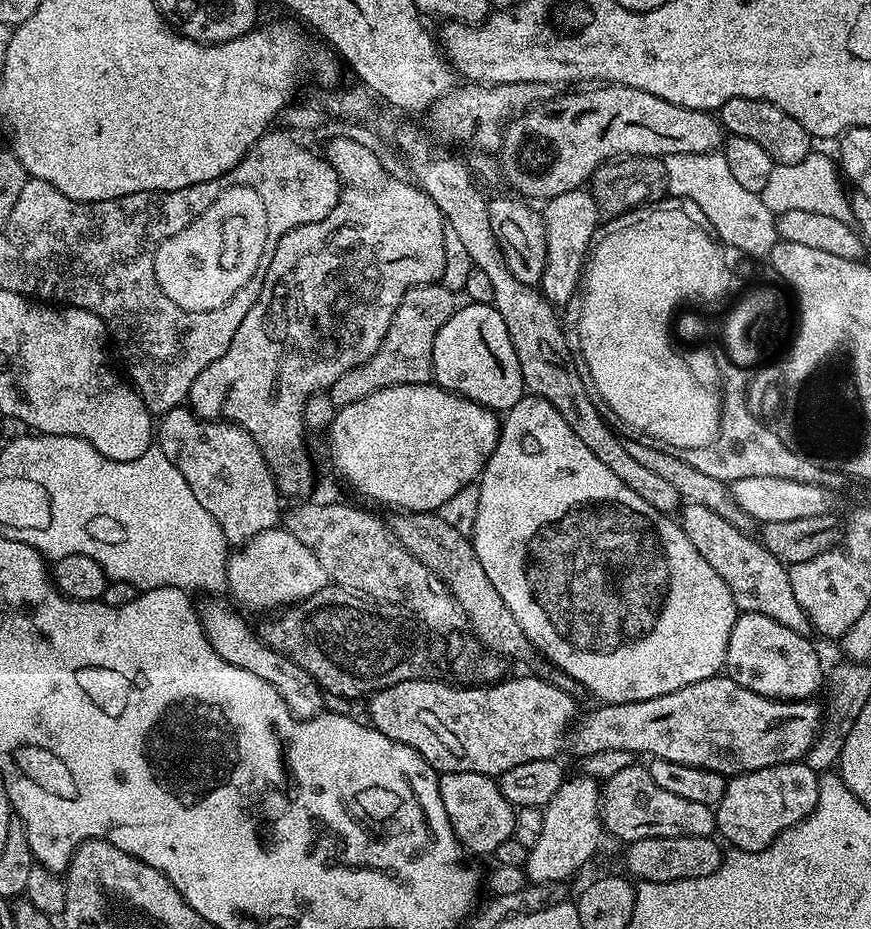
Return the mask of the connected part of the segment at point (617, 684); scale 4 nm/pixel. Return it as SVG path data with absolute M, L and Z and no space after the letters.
M525 394L513 408L503 413L500 425L500 437L494 446L494 454L486 462L483 474L478 481L480 497L478 498L478 514L470 533L474 550L478 554L478 562L486 570L486 576L493 582L498 594L517 624L525 632L541 656L560 668L570 678L574 678L582 687L597 696L597 701L605 704L629 704L642 702L650 698L658 698L670 694L674 690L682 690L682 686L690 686L694 682L702 682L706 678L717 675L724 668L726 650L730 642L730 630L734 626L738 609L726 582L714 574L714 566L694 550L694 542L686 538L684 529L671 515L660 512L646 498L638 498L610 466L602 466L594 454L566 426L566 418L546 402L546 398Z

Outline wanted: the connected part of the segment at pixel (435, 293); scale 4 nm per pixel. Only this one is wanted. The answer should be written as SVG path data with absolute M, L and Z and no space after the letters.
M440 282L419 284L405 294L390 322L390 330L386 330L382 346L378 346L376 353L365 364L359 364L354 370L346 370L346 374L332 384L330 395L337 406L358 402L391 384L433 383L434 338L438 338L438 330L442 330L458 307L455 294L444 286Z

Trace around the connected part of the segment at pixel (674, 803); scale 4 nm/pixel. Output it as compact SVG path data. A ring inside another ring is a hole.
M632 764L603 781L600 793L600 819L605 833L623 842L651 836L712 836L716 832L716 814L711 804L689 802L670 790L662 790L650 778L647 767Z

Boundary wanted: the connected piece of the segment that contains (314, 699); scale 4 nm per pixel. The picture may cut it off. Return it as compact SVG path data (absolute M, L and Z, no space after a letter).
M208 598L199 609L200 624L204 627L204 637L210 642L210 646L230 666L238 666L238 670L250 670L262 682L270 682L282 694L286 706L296 715L297 720L309 720L312 716L318 716L325 711L326 693L320 684L298 662L283 656L281 652L264 643L259 635L252 633L252 628L227 604L224 598Z

